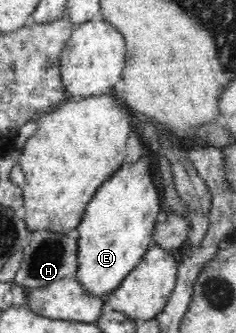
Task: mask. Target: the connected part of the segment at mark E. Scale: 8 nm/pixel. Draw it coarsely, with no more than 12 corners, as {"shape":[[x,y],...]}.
{"shape":[[123,162],[78,227],[76,276],[105,297],[141,263],[161,206],[155,165]]}

